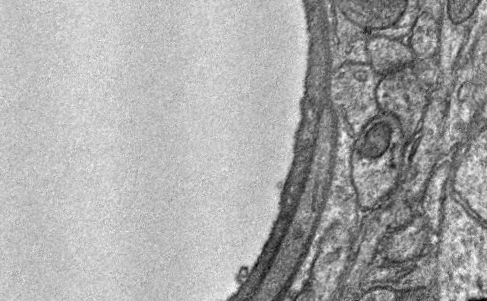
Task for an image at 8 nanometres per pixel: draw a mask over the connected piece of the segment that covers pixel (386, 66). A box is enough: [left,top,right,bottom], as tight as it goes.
[366,37,415,75]

